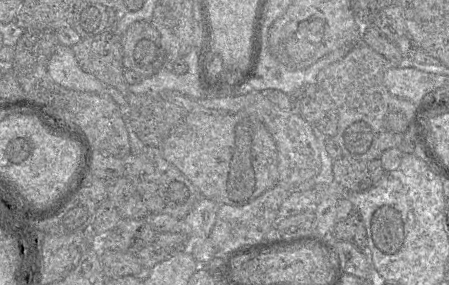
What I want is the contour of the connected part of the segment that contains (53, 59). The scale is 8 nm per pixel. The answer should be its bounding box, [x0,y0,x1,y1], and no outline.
[47,44,107,93]

